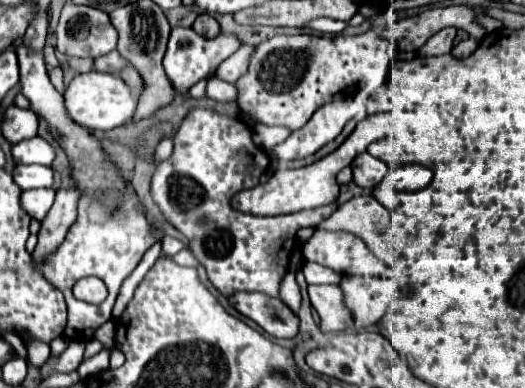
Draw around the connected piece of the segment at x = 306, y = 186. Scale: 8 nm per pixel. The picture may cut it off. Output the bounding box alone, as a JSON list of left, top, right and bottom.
[232,113,392,215]

